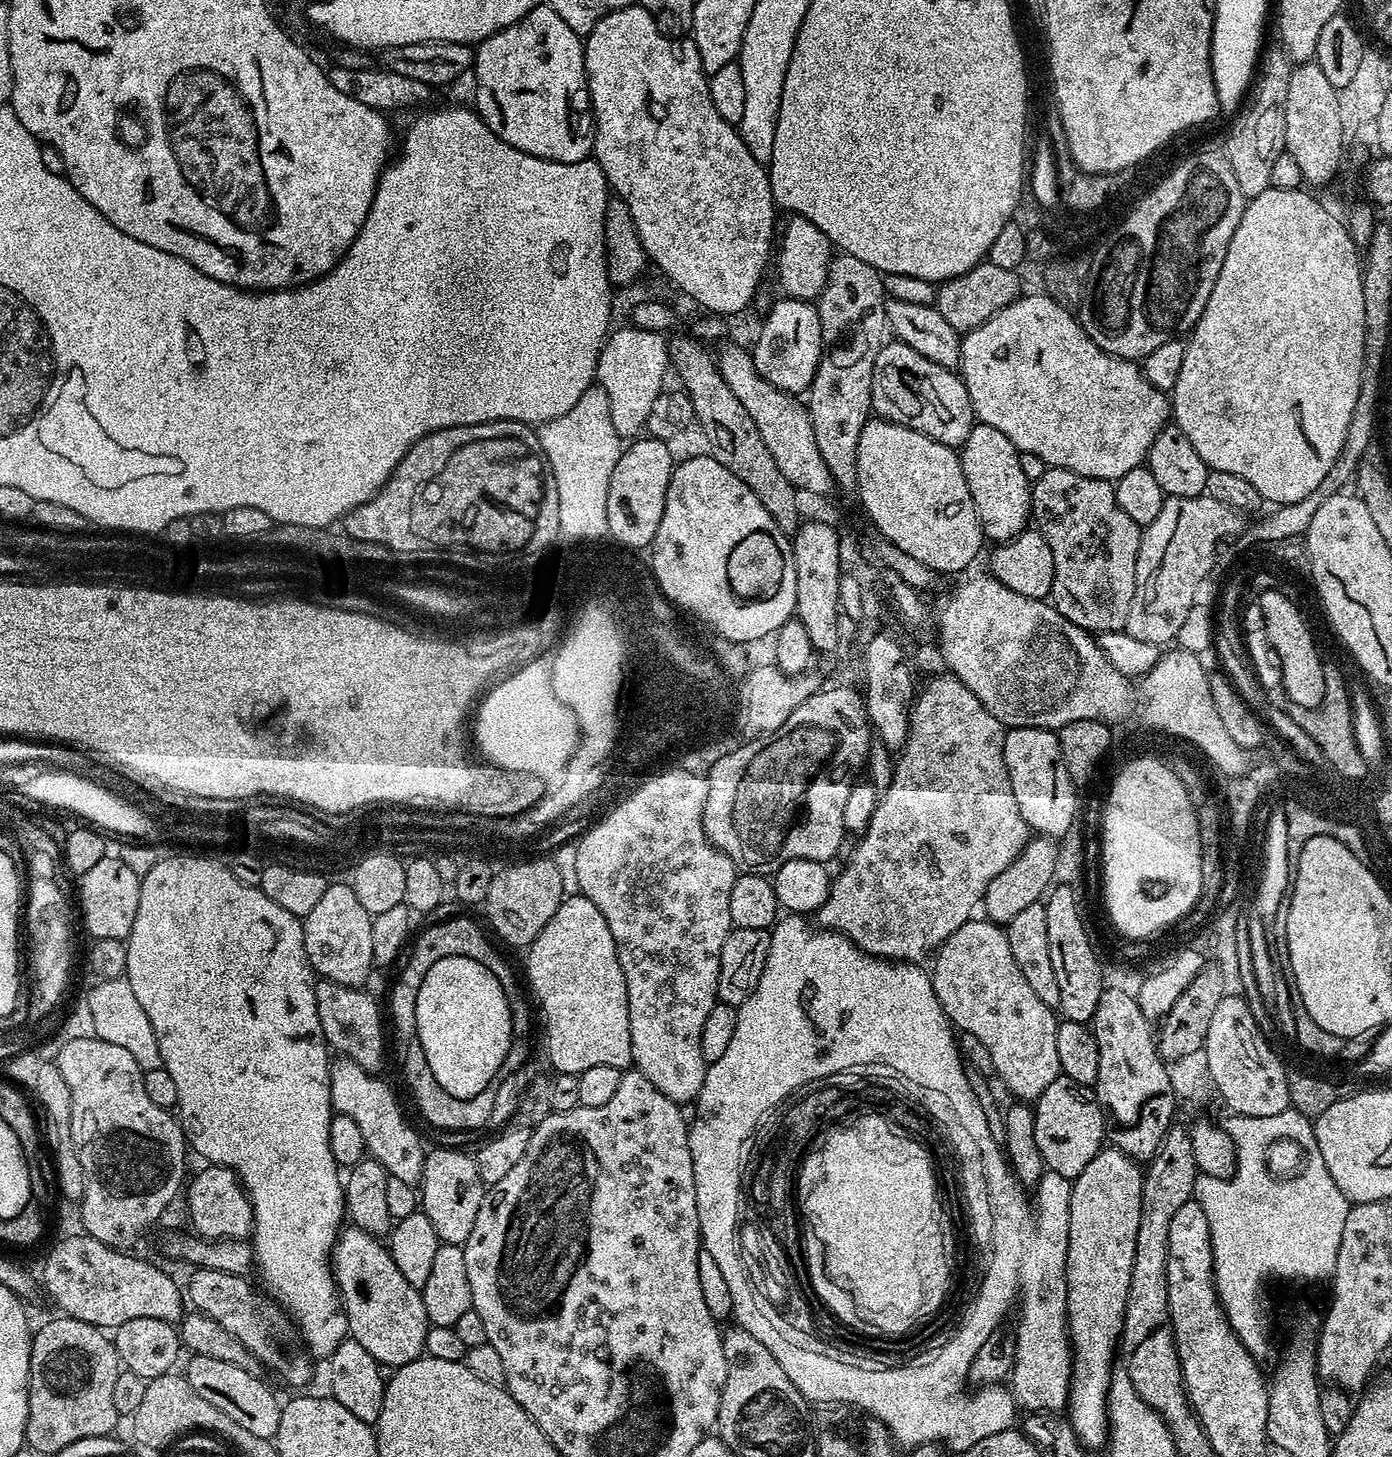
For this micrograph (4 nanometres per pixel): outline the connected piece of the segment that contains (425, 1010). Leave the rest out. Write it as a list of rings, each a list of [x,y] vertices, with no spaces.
[[[461,956],[442,958],[442,962],[434,962],[434,966],[426,970],[422,990],[418,990],[416,999],[414,1031],[426,1054],[426,1062],[430,1062],[430,1074],[438,1078],[438,1086],[442,1086],[446,1094],[454,1094],[459,1100],[470,1100],[483,1094],[486,1086],[497,1079],[496,1075],[501,1075],[506,1054],[514,1046],[510,1006],[498,978],[494,978],[482,962]]]

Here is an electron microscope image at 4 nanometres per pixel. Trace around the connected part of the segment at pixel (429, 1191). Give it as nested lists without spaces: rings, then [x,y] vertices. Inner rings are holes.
[[[436,1148],[425,1155],[418,1200],[443,1243],[463,1246],[466,1238],[470,1238],[470,1230],[474,1230],[474,1218],[478,1218],[478,1206],[482,1206],[485,1191],[478,1166],[469,1153],[467,1156],[456,1148]]]

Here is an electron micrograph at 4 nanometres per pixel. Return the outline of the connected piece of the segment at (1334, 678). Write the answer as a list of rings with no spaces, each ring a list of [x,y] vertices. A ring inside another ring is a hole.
[[[1331,662],[1324,665],[1324,681],[1326,690],[1322,694],[1322,702],[1317,708],[1291,709],[1290,715],[1306,734],[1318,744],[1318,750],[1322,750],[1324,763],[1328,768],[1332,767],[1338,775],[1344,776],[1347,781],[1352,781],[1355,776],[1370,772],[1366,758],[1362,758],[1362,750],[1358,750],[1358,742],[1354,738],[1354,722],[1352,721],[1352,701],[1348,699],[1348,686],[1345,673],[1340,673],[1340,668]]]

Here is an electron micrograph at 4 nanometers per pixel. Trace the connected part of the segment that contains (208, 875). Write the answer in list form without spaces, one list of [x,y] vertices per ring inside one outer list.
[[[165,855],[140,881],[138,914],[134,914],[134,926],[126,943],[126,977],[139,1005],[153,1026],[163,1068],[176,1083],[178,1102],[175,1111],[178,1113],[187,1147],[191,1151],[193,1148],[209,1165],[228,1168],[236,1173],[248,1193],[248,1201],[252,1203],[250,1245],[255,1271],[260,1271],[259,1283],[266,1289],[267,1295],[292,1317],[300,1330],[300,1339],[304,1341],[304,1347],[309,1353],[316,1358],[331,1358],[334,1350],[348,1336],[348,1319],[340,1302],[336,1278],[332,1274],[332,1248],[336,1244],[336,1237],[342,1231],[340,1219],[345,1219],[346,1209],[342,1172],[334,1154],[330,1154],[330,1122],[334,1115],[330,1098],[330,1049],[324,1038],[322,1022],[318,1022],[317,977],[306,958],[301,917],[290,914],[290,910],[282,910],[278,902],[266,898],[259,886],[242,883],[227,863],[219,864],[208,856]]]

